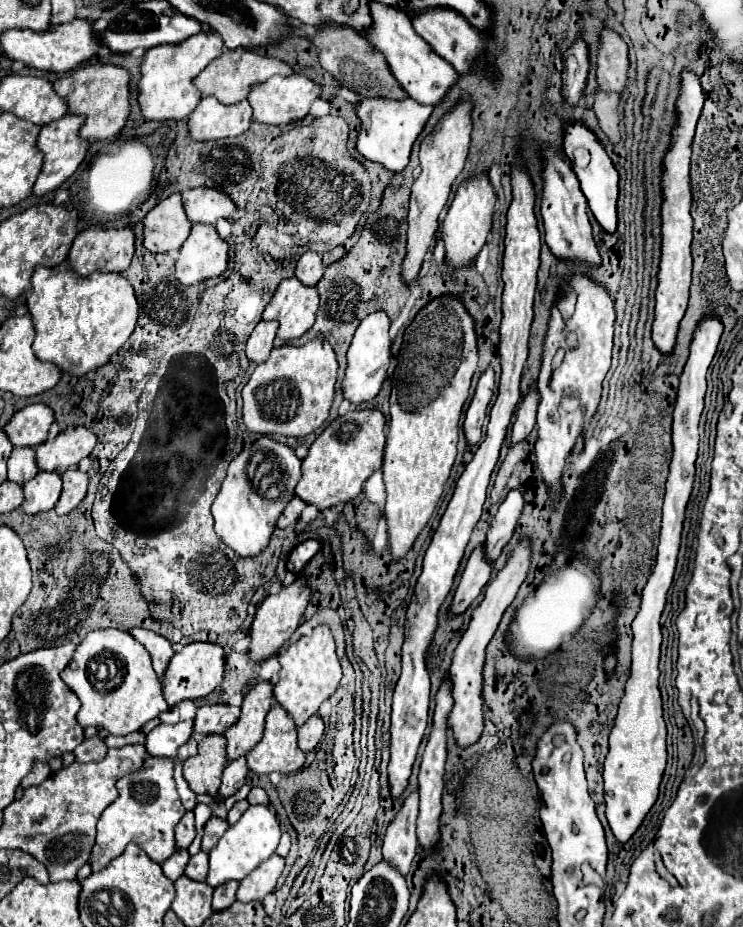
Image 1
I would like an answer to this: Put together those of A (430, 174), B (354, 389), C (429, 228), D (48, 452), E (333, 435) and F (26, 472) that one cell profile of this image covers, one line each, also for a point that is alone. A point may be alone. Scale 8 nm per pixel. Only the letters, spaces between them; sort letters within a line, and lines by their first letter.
A C
B
D
E
F

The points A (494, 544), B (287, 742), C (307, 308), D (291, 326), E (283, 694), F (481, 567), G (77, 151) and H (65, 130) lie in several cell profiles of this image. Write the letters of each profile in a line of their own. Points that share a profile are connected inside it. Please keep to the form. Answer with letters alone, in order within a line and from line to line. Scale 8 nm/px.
A
B
C D
E
F
G H

